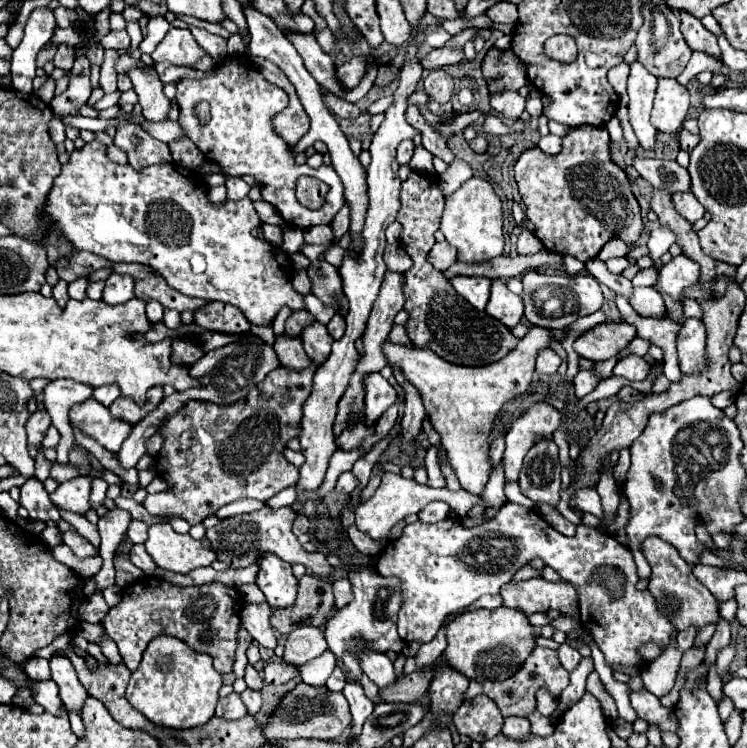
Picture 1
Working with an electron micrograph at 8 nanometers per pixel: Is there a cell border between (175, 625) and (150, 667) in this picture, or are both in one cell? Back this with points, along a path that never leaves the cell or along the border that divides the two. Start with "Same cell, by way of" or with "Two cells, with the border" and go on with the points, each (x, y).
Two cells, with the border (132, 673), (139, 667), (143, 652), (147, 649), (149, 642), (153, 638), (162, 635), (174, 636), (188, 644), (193, 650), (209, 654), (214, 667)

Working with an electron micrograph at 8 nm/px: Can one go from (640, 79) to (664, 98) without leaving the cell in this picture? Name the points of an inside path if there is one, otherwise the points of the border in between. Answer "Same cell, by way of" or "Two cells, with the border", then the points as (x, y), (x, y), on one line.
Two cells, with the border (658, 79), (658, 86), (655, 92), (654, 104), (650, 115), (652, 127), (655, 128), (655, 130), (657, 130), (658, 133)

